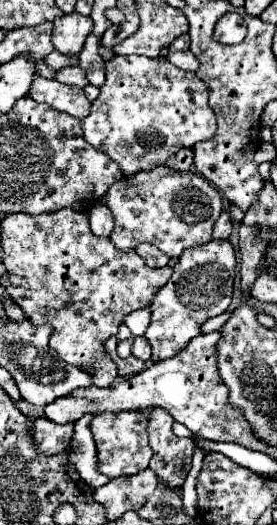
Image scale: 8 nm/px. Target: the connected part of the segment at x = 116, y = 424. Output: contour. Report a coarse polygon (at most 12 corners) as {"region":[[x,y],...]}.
{"region":[[143,412],[97,414],[89,428],[109,478],[149,466]]}

